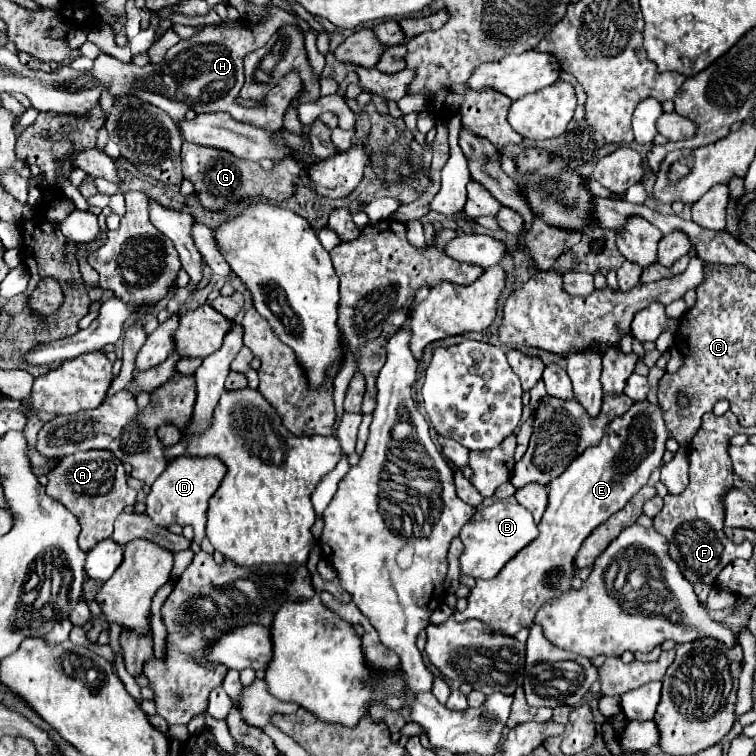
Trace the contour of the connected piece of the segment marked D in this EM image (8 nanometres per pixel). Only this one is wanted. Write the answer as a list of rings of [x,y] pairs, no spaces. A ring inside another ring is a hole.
[[[179,456],[169,466],[165,472],[155,480],[151,486],[151,492],[147,496],[147,514],[153,518],[157,526],[167,528],[169,524],[177,522],[181,526],[191,524],[195,528],[195,542],[201,544],[205,538],[205,512],[207,512],[207,502],[219,488],[227,474],[227,466],[217,458],[217,456]]]

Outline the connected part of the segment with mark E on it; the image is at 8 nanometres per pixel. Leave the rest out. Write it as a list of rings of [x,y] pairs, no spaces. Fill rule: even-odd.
[[[649,400],[633,402],[631,408],[623,416],[613,418],[607,424],[607,430],[605,430],[605,436],[601,438],[601,442],[597,446],[587,448],[587,452],[583,452],[577,460],[573,460],[571,466],[547,486],[549,488],[549,506],[539,522],[539,536],[527,548],[523,548],[523,552],[519,552],[515,558],[511,558],[509,564],[503,568],[503,572],[499,572],[499,576],[495,576],[491,580],[479,580],[467,598],[469,600],[467,608],[463,612],[455,612],[455,618],[459,622],[463,622],[467,618],[477,618],[477,620],[483,620],[491,630],[507,632],[509,636],[517,634],[525,626],[531,626],[537,610],[543,604],[547,604],[571,590],[571,580],[575,578],[575,572],[577,572],[575,554],[579,552],[583,540],[597,526],[601,526],[611,514],[625,508],[625,504],[647,484],[651,472],[663,464],[665,442],[669,438],[671,438],[671,432],[665,426],[663,408],[659,406],[659,402],[657,404],[651,404]]]

